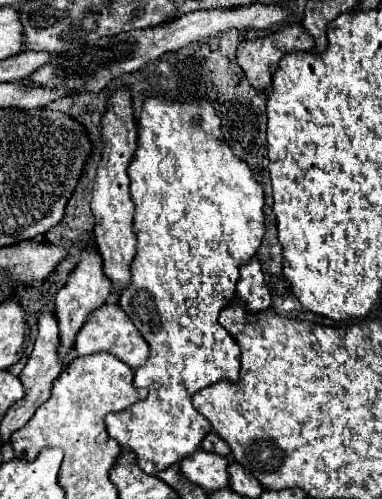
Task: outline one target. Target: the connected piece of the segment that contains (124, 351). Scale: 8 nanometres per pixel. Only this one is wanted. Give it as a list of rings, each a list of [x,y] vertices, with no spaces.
[[[105,302],[103,306],[99,306],[97,310],[89,314],[89,318],[85,320],[85,324],[81,326],[75,338],[75,350],[77,350],[77,356],[89,356],[99,350],[105,350],[115,354],[119,360],[123,360],[131,368],[139,368],[149,358],[147,342],[143,340],[139,330],[135,330],[135,324],[127,318],[127,314],[123,314],[117,302]]]

